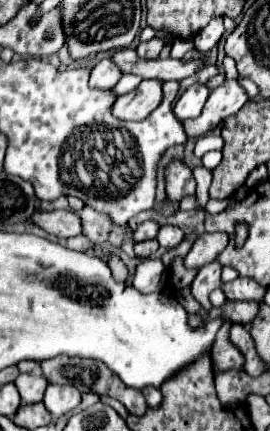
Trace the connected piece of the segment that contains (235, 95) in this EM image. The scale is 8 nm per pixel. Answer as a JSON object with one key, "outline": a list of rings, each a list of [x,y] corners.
{"outline":[[[226,55],[222,61],[222,67],[226,73],[226,83],[220,85],[218,89],[210,91],[210,97],[208,97],[200,117],[184,121],[184,131],[188,137],[202,137],[202,135],[214,131],[214,127],[220,121],[230,117],[234,111],[238,111],[248,101],[246,91],[236,83],[238,71],[236,71],[234,59]]]}

